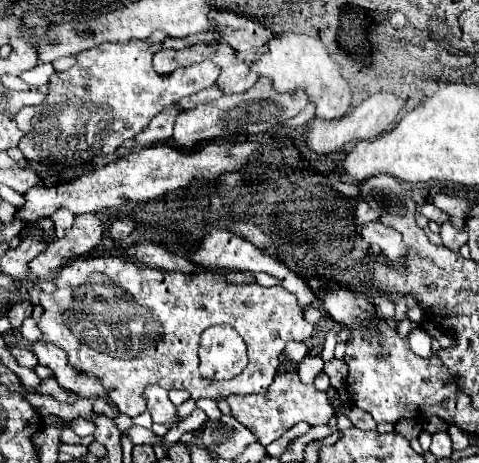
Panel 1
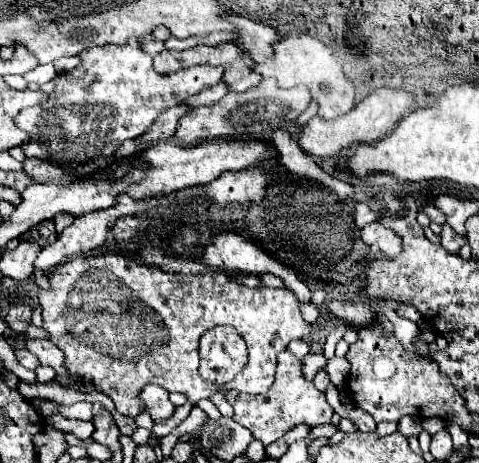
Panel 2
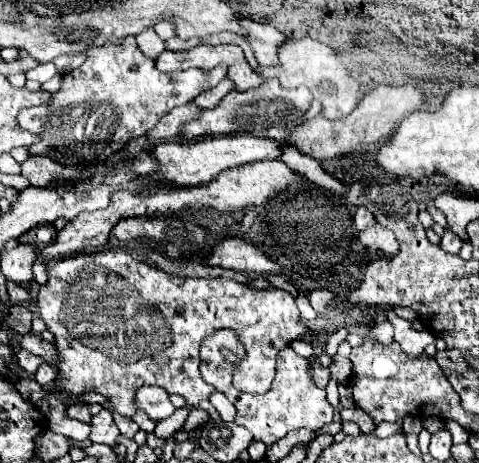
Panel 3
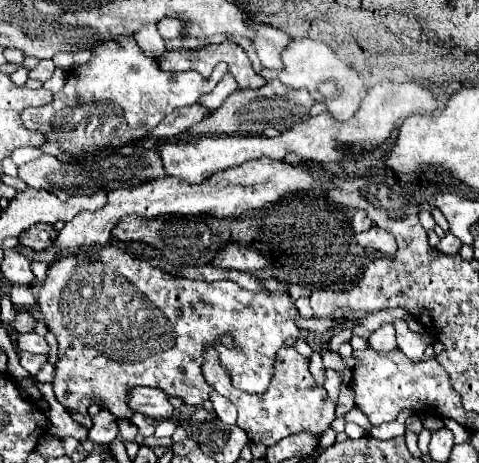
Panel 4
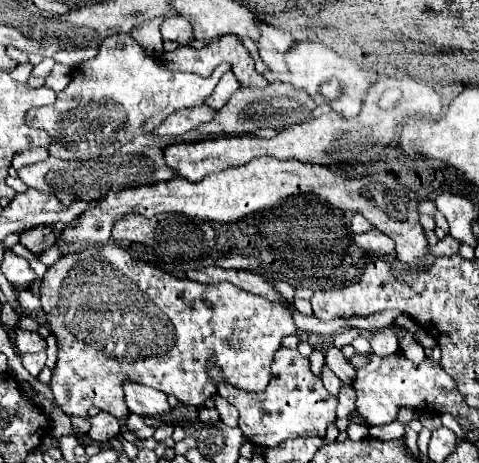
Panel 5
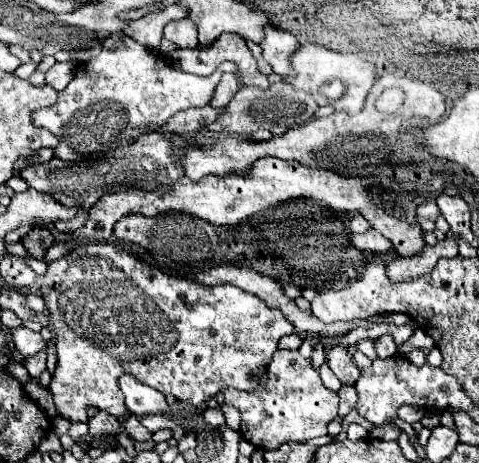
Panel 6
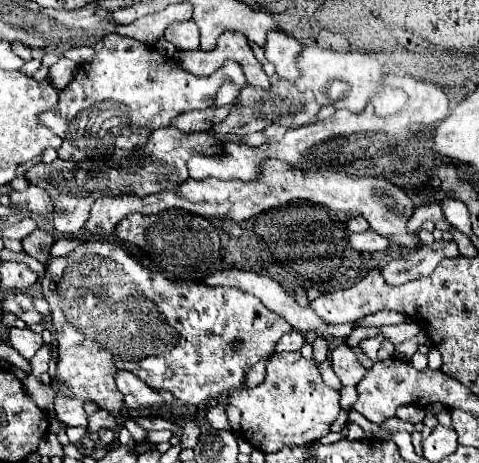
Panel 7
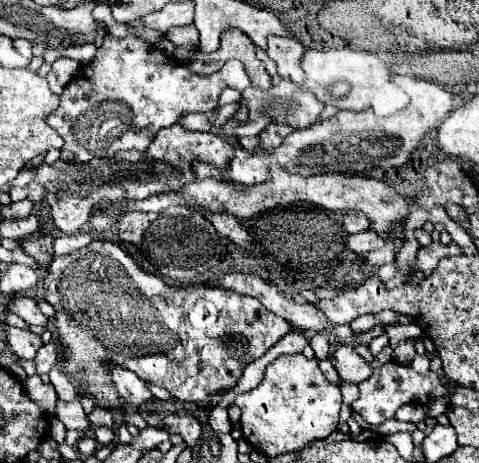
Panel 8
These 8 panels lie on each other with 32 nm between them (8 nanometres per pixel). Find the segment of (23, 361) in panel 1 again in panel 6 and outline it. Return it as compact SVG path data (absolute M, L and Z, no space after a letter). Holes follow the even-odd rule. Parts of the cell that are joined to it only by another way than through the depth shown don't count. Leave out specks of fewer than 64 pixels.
M46 348L40 350L36 356L26 358L26 370L32 378L40 378L40 374L46 370Z

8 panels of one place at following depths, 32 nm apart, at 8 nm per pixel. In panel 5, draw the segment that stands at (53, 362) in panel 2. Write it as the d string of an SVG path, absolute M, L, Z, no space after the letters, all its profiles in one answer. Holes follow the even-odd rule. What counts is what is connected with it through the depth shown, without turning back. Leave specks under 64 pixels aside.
M14 330L14 344L20 354L26 352L44 352L46 350L46 340L38 332L28 332L28 330Z

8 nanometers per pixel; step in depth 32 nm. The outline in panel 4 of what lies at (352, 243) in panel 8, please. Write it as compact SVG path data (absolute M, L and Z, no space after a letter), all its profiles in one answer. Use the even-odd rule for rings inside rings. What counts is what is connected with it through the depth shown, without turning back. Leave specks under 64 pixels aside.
M372 226L370 230L366 230L362 234L356 234L356 242L362 248L372 246L374 250L378 250L378 252L382 252L386 256L396 254L396 242L392 240L392 236L388 232L384 232L382 228L376 228L376 226Z

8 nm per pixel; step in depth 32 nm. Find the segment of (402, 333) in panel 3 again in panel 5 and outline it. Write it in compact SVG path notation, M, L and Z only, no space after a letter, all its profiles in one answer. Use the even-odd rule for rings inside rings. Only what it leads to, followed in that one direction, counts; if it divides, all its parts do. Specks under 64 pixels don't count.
M408 334L402 342L400 342L400 348L404 350L404 356L408 360L412 360L414 364L422 364L426 360L426 354L424 354L424 348L420 344L414 344L414 334Z

